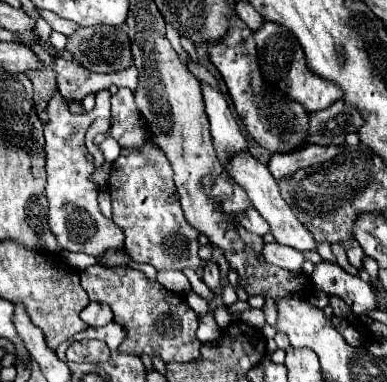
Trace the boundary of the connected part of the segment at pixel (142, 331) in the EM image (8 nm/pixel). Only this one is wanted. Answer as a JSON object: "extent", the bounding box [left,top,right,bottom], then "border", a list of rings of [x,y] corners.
{"extent":[80,265,200,363],"border":[[[92,265],[80,271],[82,287],[90,301],[110,305],[114,321],[128,329],[128,337],[120,351],[134,355],[158,355],[164,363],[188,363],[200,357],[200,341],[196,337],[198,315],[188,307],[186,299],[178,293],[164,289],[158,281],[150,281],[142,271],[132,267],[104,267]]]}

